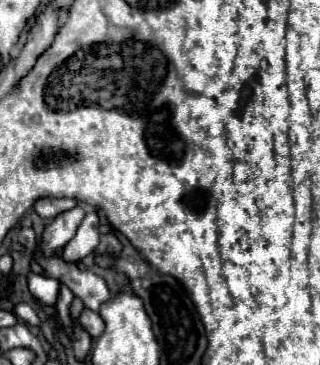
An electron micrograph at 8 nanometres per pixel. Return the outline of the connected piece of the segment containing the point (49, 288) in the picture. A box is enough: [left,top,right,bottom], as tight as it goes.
[29,273,59,305]

